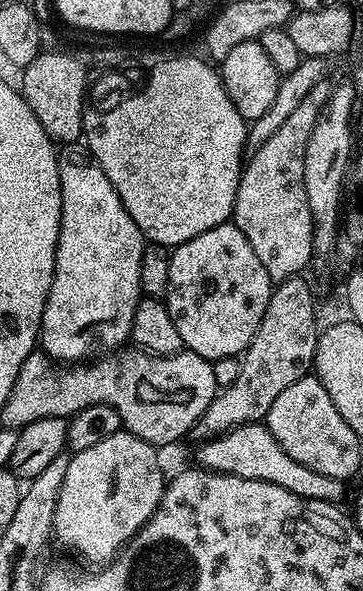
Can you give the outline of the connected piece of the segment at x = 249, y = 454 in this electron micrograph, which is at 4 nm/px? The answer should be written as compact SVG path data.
M262 422L242 424L234 427L223 435L212 439L204 439L198 444L195 459L200 468L205 471L216 471L222 475L245 477L253 481L269 481L273 485L281 485L281 489L289 489L302 499L325 501L326 503L342 504L347 491L344 480L325 477L325 473L313 473L299 461L293 461L281 445L277 445L277 437L269 433L269 429Z

